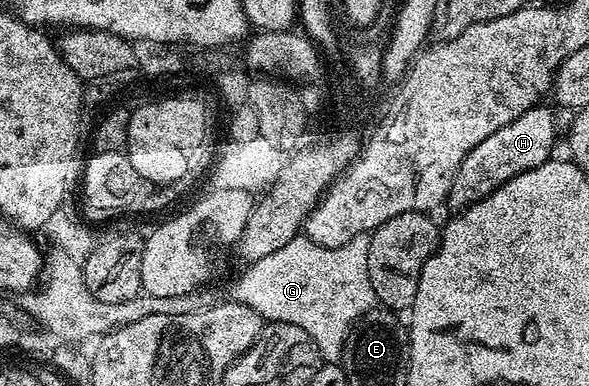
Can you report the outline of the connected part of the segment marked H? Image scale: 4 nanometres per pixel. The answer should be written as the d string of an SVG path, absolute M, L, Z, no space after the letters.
M539 105L520 113L516 121L508 121L508 125L496 129L496 133L484 137L484 141L460 161L460 169L456 169L456 177L452 177L452 189L446 198L451 212L464 211L476 205L476 201L484 201L484 197L512 181L512 177L528 173L528 169L536 169L536 165L544 165L555 154L554 138L557 135L558 123L553 113L546 105Z

